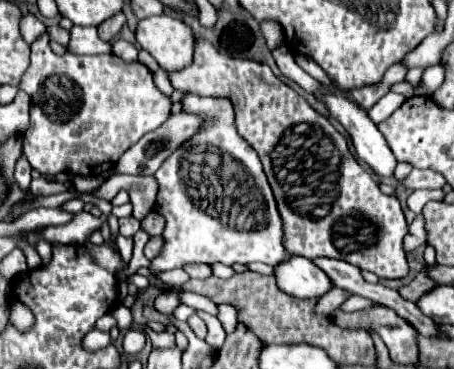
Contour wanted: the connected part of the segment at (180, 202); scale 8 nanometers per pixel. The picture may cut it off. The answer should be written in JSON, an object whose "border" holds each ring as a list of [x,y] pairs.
{"border":[[[183,96],[181,98],[181,110],[197,116],[205,116],[205,126],[193,134],[187,142],[183,142],[171,158],[163,162],[163,166],[153,174],[157,180],[157,200],[153,210],[159,212],[165,218],[165,230],[163,230],[163,248],[159,254],[151,260],[149,270],[151,276],[157,277],[165,270],[183,268],[185,264],[203,262],[213,264],[221,262],[227,266],[233,264],[247,264],[247,262],[265,262],[265,264],[279,264],[283,258],[289,258],[289,254],[283,250],[283,230],[281,230],[281,218],[275,206],[273,192],[269,188],[269,182],[265,178],[265,172],[261,168],[261,160],[239,138],[235,130],[235,116],[233,106],[227,100],[221,98],[199,98],[199,96]]]}

